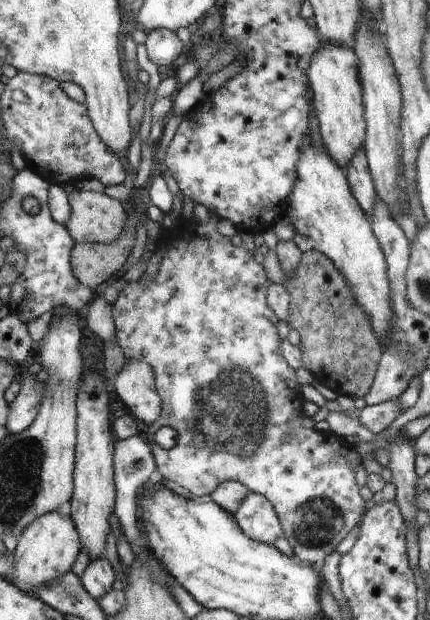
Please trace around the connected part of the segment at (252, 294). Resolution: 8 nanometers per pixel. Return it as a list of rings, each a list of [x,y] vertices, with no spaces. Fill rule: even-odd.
[[[211,216],[207,223],[196,221],[187,222],[184,220],[176,221],[174,228],[169,232],[169,245],[165,247],[165,255],[161,265],[157,267],[157,273],[151,281],[145,281],[141,276],[138,281],[129,283],[119,293],[119,298],[115,301],[113,307],[114,327],[116,328],[116,340],[119,348],[123,351],[127,360],[141,359],[149,363],[156,373],[157,391],[159,398],[162,400],[162,415],[155,419],[154,423],[149,425],[145,441],[151,449],[156,469],[167,479],[177,483],[181,489],[185,489],[197,497],[210,495],[219,487],[219,483],[226,480],[243,483],[249,489],[249,492],[259,493],[266,496],[271,504],[274,505],[274,511],[281,519],[282,532],[293,548],[294,557],[301,563],[311,564],[321,570],[325,557],[335,551],[335,547],[345,539],[345,535],[359,523],[361,515],[365,511],[365,500],[361,495],[361,489],[355,483],[355,469],[349,467],[345,453],[349,451],[352,445],[344,437],[337,436],[332,431],[320,432],[313,429],[305,429],[301,425],[301,407],[303,407],[304,396],[297,389],[295,381],[295,371],[287,364],[285,357],[282,355],[282,349],[279,349],[279,335],[277,335],[277,316],[273,315],[274,311],[267,304],[267,287],[270,287],[270,279],[266,275],[266,269],[259,263],[253,261],[253,255],[245,251],[243,246],[233,247],[228,237],[223,237],[217,229],[218,217]],[[162,427],[171,427],[177,432],[177,443],[173,449],[165,450],[159,447],[154,440],[155,434]]]

